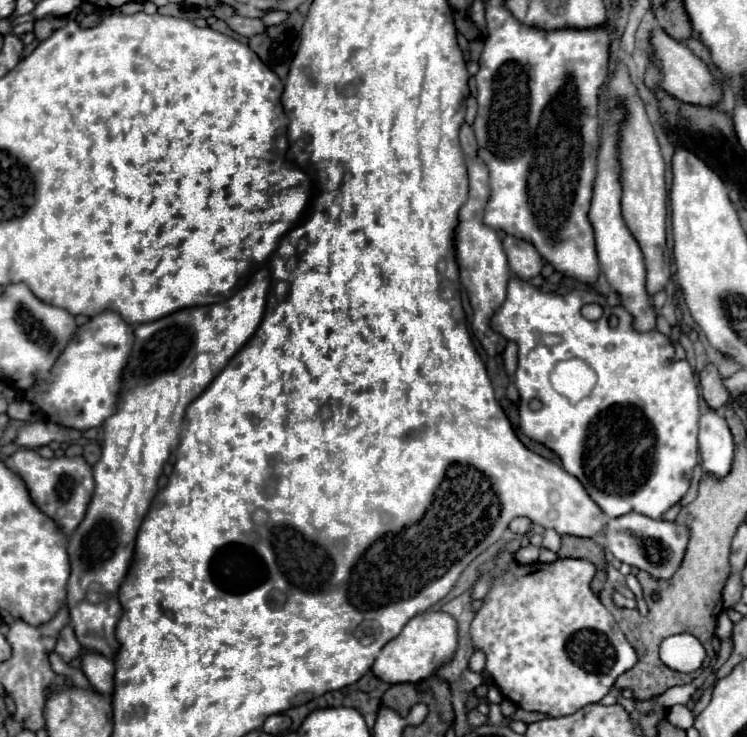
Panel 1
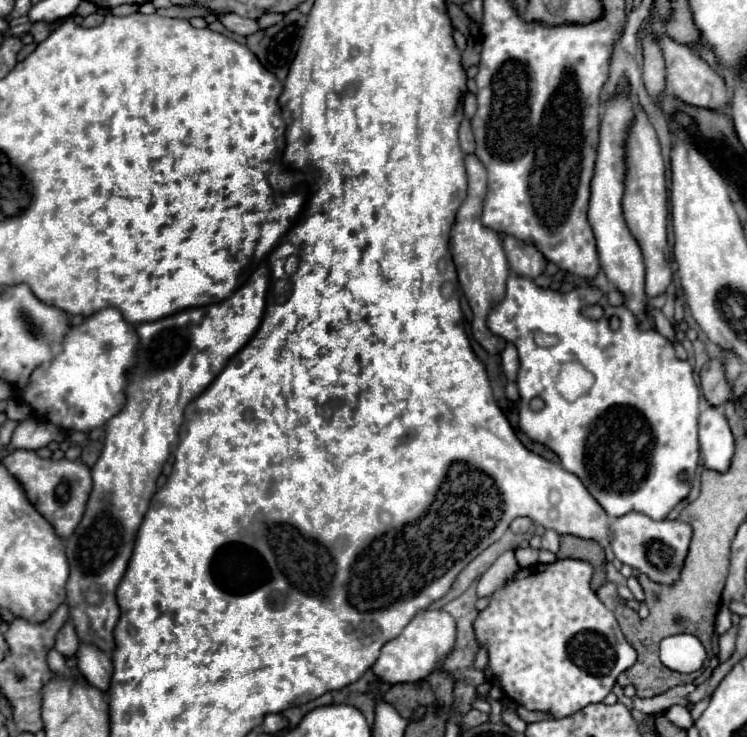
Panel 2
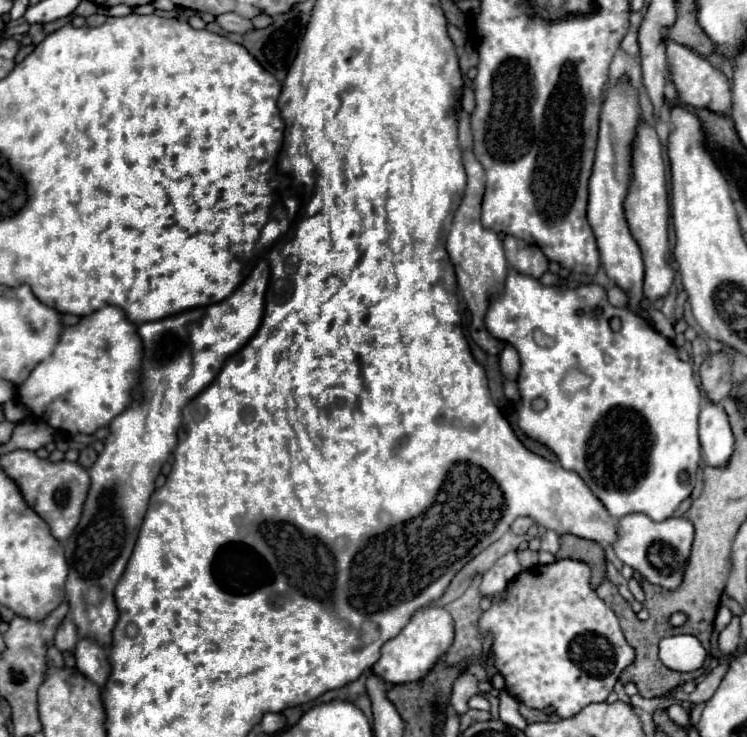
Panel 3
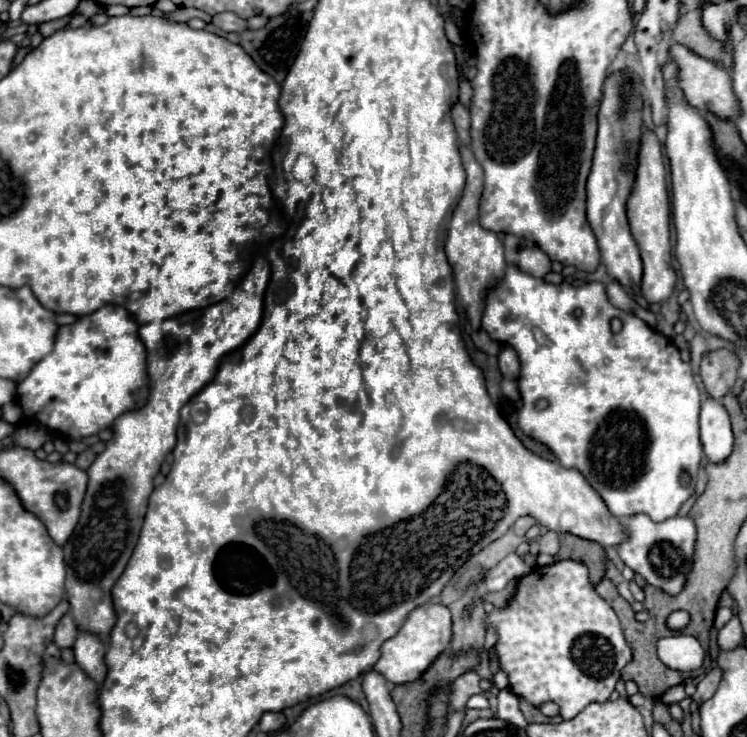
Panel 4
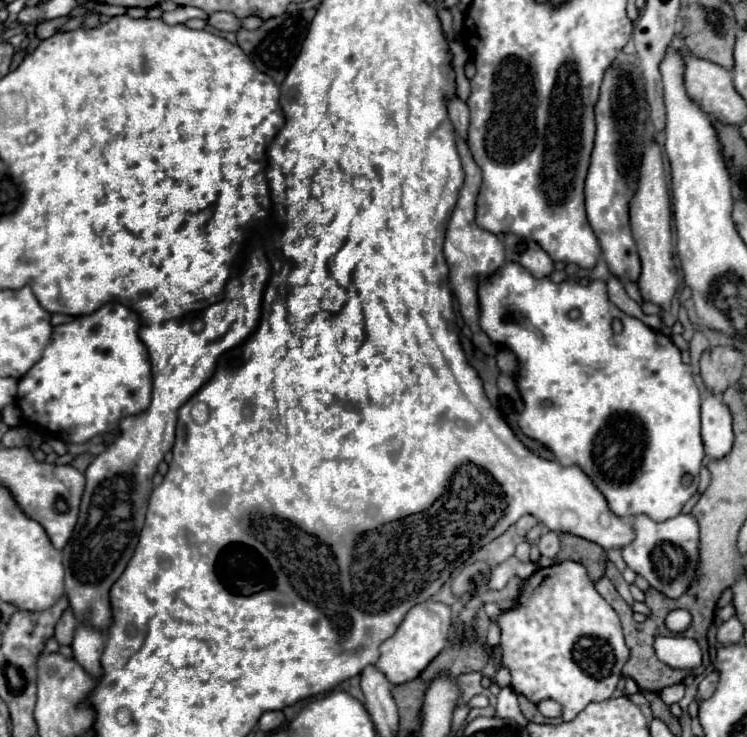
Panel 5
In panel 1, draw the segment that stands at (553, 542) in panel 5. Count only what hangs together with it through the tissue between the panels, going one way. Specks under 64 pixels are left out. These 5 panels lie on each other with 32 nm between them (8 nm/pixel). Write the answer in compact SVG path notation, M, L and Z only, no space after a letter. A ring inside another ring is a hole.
M546 530L544 532L544 540L542 540L542 548L558 552L558 548L560 548L560 534L556 534L554 530Z

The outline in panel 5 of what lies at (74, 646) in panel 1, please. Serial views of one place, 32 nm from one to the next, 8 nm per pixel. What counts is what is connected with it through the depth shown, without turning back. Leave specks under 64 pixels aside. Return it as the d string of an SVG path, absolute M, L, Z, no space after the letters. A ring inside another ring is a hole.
M68 608L58 624L56 624L56 632L54 632L54 638L58 640L58 644L70 644L72 642L72 634L74 634L74 624L76 624L76 616L74 612Z

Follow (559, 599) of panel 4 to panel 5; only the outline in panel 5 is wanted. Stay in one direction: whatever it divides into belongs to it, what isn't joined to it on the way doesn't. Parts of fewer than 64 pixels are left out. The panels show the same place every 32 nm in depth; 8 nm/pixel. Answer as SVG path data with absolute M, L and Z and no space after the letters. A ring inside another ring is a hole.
M560 562L548 568L538 568L522 588L518 604L498 618L502 628L502 664L510 670L514 692L524 694L532 702L552 698L563 707L563 721L573 720L590 702L602 702L612 696L622 676L622 666L628 660L620 620L614 608L596 592L586 568L578 562Z

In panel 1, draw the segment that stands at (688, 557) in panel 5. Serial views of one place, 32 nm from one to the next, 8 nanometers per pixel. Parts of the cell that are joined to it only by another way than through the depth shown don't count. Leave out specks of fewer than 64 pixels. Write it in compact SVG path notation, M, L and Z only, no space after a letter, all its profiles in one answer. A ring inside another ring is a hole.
M630 512L620 518L612 518L606 524L604 532L604 546L620 560L638 570L648 572L656 580L670 580L674 572L682 564L682 556L686 554L686 544L690 538L690 530L682 528L678 522L666 520L652 520L638 512Z

